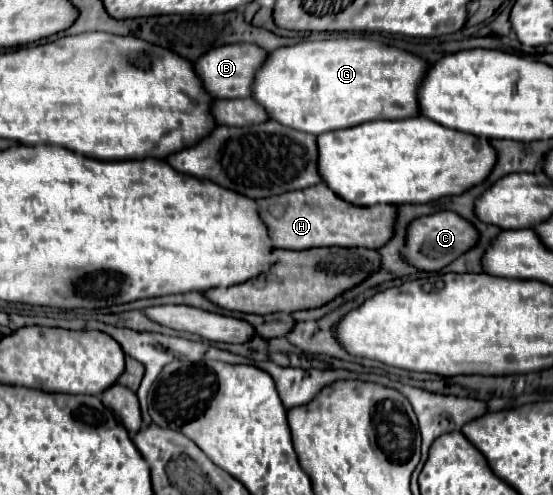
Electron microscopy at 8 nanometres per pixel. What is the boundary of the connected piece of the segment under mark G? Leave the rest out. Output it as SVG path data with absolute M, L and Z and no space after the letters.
M364 38L340 40L308 40L294 46L282 46L266 54L264 62L256 68L250 86L250 98L258 102L270 120L308 134L322 134L328 130L352 128L370 120L400 120L416 116L414 112L414 84L422 76L426 62L414 54Z

